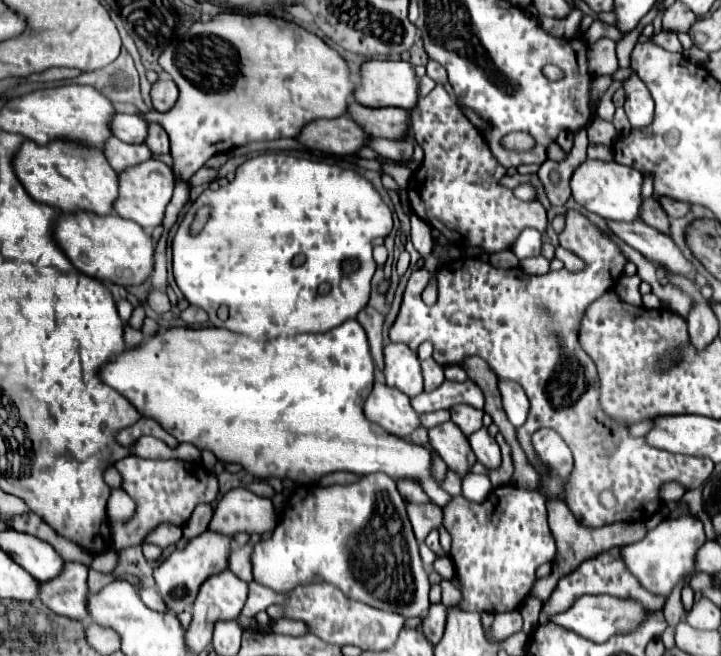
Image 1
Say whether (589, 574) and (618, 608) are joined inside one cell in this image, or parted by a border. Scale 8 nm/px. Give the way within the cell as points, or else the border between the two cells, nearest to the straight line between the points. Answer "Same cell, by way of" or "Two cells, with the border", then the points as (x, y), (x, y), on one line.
Two cells, with the border (548, 622), (548, 619), (554, 613), (566, 610), (579, 596), (584, 596), (585, 594), (610, 594), (617, 598), (636, 600), (644, 606), (645, 610)

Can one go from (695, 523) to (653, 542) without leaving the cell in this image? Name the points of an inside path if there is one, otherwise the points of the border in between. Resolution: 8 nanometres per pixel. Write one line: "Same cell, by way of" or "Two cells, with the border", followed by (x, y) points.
Same cell, by way of (677, 537)

